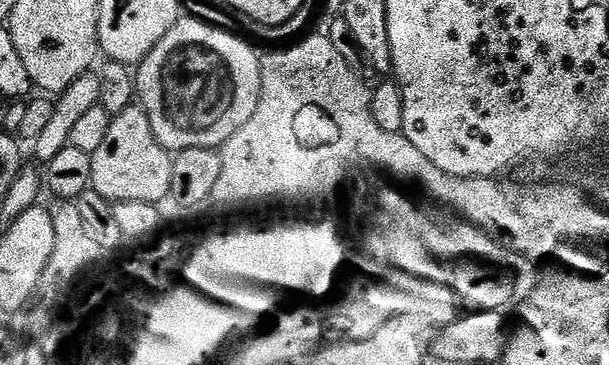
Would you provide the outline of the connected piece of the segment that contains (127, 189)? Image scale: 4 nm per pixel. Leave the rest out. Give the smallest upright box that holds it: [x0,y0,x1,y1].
[91,104,173,204]

